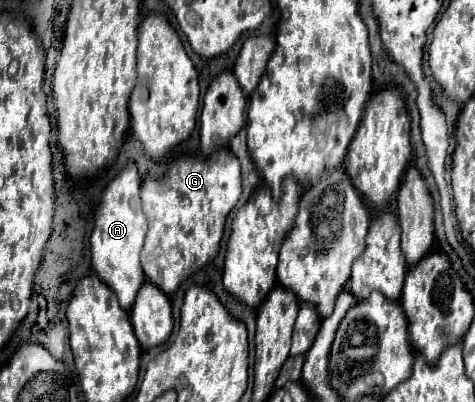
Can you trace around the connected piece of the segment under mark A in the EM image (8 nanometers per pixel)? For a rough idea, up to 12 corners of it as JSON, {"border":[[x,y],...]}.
{"border":[[134,163],[108,183],[92,267],[126,311],[146,281],[148,221]]}

